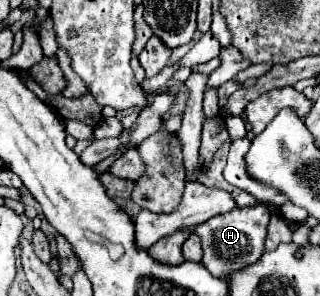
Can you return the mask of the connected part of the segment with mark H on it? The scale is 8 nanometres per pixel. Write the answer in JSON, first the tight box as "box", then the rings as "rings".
{"box":[196,206,268,278],"rings":[[[252,206],[252,208],[234,208],[226,214],[218,214],[208,222],[196,228],[196,234],[202,240],[204,258],[202,264],[208,272],[216,278],[226,278],[228,274],[242,270],[248,264],[254,264],[264,252],[264,238],[268,226],[268,208],[266,206]]]}

